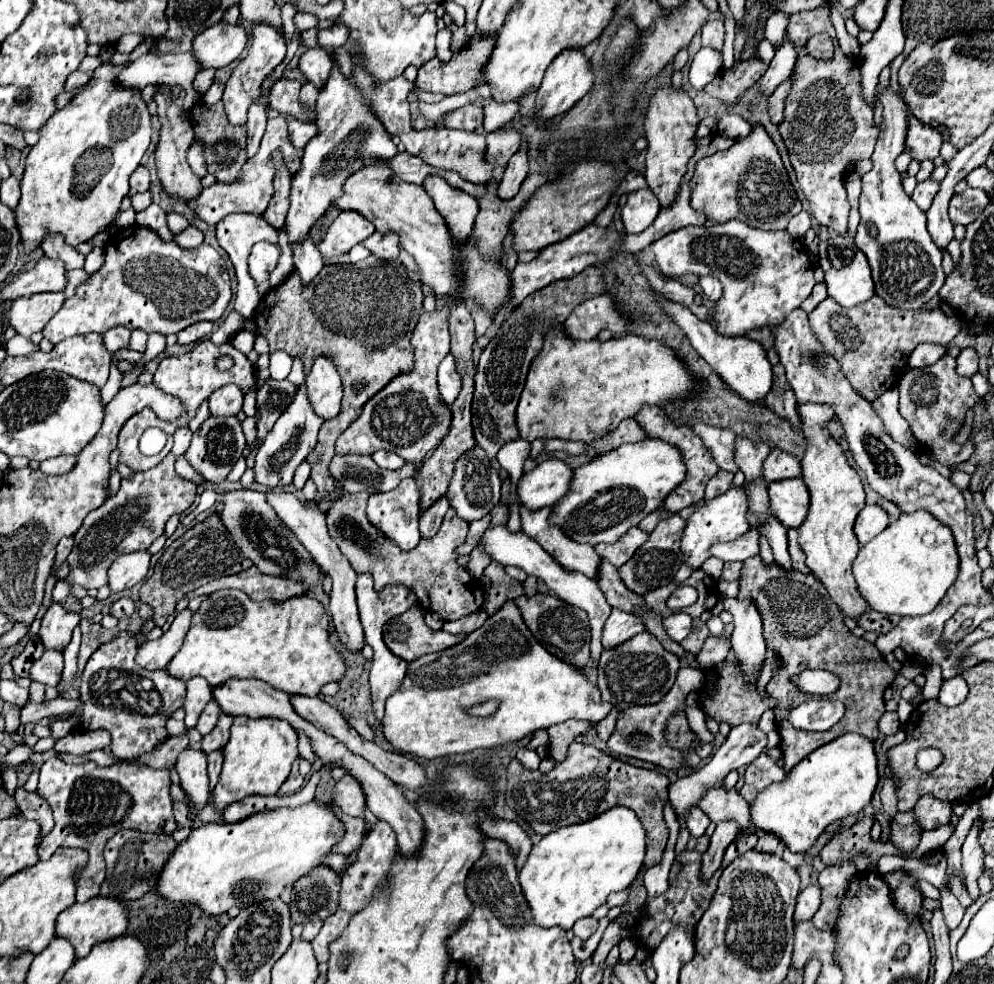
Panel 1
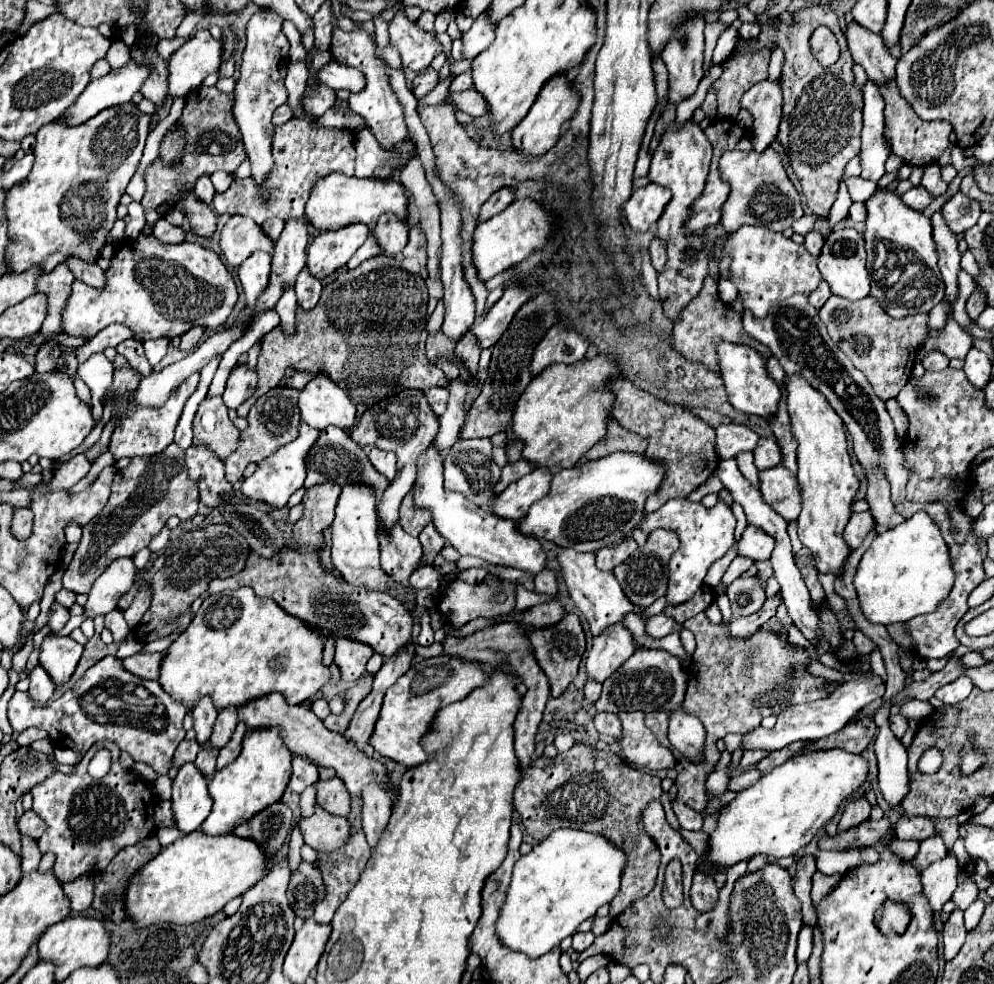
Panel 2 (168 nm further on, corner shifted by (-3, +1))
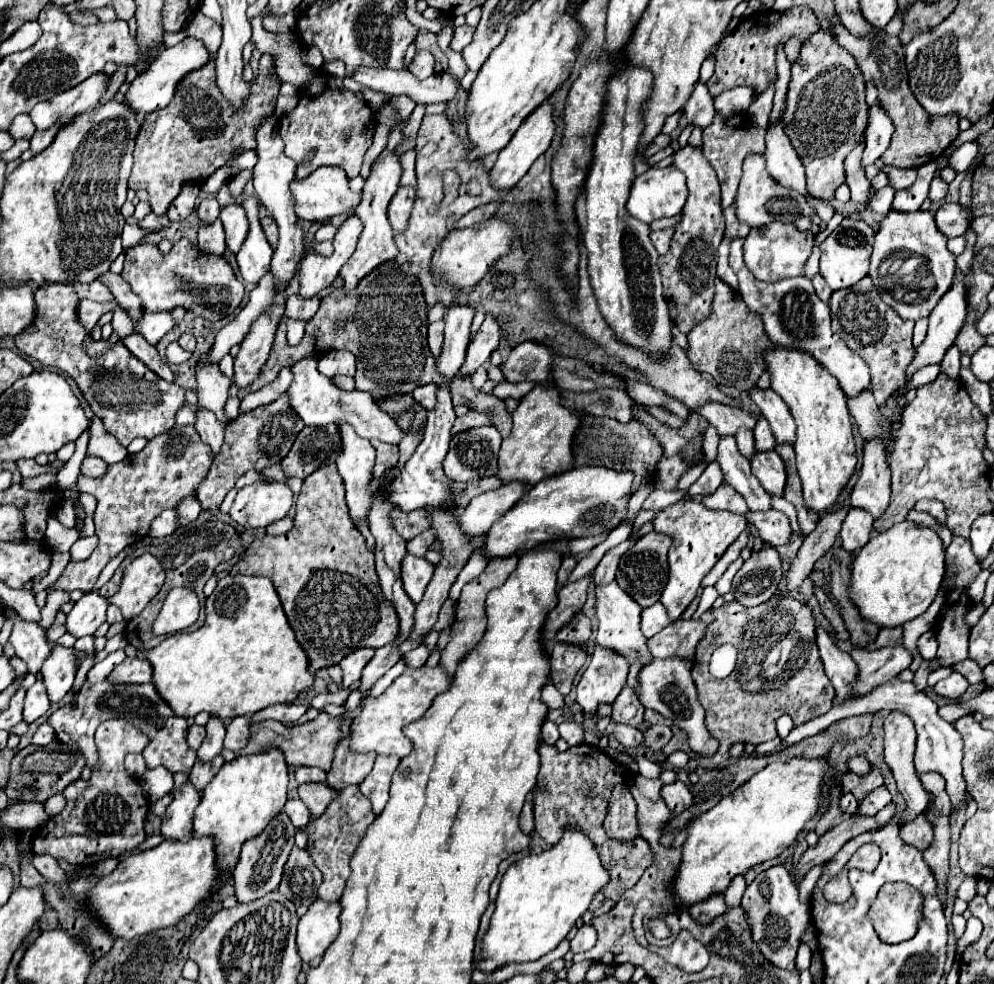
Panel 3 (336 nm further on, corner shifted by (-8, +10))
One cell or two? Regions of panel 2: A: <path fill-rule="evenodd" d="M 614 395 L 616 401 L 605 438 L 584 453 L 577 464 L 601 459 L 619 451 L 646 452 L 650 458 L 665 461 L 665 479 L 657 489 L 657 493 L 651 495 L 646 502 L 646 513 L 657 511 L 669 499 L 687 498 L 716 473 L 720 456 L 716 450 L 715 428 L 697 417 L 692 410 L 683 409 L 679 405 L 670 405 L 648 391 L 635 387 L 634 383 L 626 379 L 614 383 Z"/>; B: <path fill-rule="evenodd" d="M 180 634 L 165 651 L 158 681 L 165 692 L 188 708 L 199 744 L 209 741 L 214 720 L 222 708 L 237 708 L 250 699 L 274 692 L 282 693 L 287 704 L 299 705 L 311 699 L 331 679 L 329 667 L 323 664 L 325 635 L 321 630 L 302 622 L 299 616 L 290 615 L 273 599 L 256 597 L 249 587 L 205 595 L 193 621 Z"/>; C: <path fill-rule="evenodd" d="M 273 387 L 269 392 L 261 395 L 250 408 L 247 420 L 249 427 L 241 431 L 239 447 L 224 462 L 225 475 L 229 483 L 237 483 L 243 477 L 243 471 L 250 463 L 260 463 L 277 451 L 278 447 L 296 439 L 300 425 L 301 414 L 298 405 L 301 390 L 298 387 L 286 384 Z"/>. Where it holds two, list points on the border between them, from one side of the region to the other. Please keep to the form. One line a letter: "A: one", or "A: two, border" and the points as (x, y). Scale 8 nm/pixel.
A: two, border (612, 418), (614, 417), (628, 430), (636, 432), (641, 436), (647, 443), (646, 451)
B: two, border (218, 709), (212, 703), (210, 697), (205, 694), (189, 711)
C: one

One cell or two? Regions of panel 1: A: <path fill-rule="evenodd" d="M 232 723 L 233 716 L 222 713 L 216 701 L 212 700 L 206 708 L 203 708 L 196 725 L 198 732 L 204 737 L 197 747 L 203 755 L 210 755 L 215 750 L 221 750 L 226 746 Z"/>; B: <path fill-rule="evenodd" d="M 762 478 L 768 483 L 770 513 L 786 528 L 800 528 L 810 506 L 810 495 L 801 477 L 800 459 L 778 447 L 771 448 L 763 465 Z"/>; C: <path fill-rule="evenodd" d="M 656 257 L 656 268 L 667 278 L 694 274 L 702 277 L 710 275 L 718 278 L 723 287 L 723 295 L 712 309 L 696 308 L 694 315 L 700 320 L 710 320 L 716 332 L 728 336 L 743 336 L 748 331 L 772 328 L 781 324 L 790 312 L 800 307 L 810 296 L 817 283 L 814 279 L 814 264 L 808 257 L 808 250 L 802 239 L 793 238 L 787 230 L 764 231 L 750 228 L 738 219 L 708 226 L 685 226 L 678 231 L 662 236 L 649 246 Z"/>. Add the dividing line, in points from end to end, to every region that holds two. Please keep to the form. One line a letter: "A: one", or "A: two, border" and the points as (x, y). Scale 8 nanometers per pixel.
A: two, border (221, 712), (212, 729), (203, 736)
B: two, border (800, 477), (785, 477), (768, 483)
C: one

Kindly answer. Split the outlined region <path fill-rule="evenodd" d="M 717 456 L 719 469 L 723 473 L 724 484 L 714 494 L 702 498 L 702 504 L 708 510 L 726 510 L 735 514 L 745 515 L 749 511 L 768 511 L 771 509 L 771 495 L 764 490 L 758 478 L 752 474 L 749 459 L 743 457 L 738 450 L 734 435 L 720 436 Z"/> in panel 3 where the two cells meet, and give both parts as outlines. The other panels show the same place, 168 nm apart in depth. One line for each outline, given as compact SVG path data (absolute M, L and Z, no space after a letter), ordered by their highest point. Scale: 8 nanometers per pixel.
M734 435L720 436L719 441L715 462L723 473L724 484L743 496L749 511L770 510L771 495L752 474L749 459L738 450Z
M721 485L714 494L702 498L702 504L708 510L726 510L735 514L745 515L749 512L746 500L730 485Z

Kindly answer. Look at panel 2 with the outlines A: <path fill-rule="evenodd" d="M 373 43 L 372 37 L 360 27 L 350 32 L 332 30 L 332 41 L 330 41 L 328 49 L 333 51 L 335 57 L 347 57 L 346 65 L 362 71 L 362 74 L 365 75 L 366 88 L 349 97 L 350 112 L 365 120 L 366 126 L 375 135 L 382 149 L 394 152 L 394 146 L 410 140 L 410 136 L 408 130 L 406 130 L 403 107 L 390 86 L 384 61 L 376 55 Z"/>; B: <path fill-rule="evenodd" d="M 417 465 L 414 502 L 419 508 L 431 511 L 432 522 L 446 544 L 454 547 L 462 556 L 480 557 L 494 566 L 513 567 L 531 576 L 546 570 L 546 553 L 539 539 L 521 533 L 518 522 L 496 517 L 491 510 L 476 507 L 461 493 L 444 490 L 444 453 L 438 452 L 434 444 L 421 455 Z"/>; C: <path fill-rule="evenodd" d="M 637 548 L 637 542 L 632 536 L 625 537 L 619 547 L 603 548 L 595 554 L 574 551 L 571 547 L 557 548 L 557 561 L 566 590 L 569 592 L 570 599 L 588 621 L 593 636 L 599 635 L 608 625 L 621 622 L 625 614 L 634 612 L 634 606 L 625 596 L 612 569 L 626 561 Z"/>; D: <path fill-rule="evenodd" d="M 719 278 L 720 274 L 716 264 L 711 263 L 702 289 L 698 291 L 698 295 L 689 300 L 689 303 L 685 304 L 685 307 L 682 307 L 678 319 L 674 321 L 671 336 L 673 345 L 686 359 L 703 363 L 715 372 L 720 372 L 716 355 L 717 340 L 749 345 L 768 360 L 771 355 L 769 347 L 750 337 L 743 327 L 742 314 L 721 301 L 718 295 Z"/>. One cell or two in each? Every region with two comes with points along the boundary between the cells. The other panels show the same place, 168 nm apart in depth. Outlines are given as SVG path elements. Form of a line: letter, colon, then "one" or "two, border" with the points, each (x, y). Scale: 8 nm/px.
A: one
B: one
C: two, border (594, 554), (595, 564), (599, 568), (611, 570)
D: one

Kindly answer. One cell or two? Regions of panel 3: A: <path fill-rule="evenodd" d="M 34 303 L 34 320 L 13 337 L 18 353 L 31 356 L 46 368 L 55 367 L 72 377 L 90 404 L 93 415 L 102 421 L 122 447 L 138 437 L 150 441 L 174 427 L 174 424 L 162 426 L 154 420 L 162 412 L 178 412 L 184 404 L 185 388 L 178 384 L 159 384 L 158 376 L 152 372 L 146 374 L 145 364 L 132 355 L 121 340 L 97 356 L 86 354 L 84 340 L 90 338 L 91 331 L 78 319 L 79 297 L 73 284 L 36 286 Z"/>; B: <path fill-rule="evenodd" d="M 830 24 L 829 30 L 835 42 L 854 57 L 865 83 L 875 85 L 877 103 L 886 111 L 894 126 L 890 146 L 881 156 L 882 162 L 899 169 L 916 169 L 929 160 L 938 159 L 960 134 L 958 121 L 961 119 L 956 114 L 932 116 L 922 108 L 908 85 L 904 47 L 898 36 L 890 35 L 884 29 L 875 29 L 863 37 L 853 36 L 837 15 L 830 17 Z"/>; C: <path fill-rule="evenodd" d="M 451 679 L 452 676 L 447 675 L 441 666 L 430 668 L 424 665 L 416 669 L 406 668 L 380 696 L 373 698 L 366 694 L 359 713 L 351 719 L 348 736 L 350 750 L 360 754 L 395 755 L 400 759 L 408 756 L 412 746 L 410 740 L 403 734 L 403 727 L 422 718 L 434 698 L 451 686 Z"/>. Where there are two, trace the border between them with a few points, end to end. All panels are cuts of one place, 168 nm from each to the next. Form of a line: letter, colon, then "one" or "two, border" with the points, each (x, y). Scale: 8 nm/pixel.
A: one
B: one
C: one

